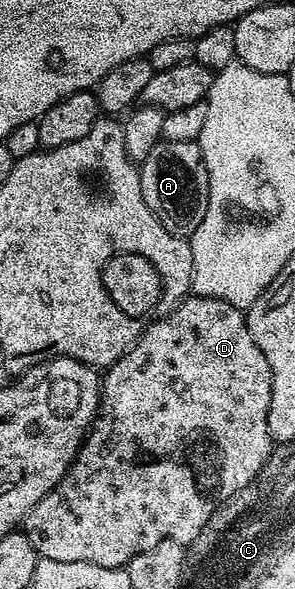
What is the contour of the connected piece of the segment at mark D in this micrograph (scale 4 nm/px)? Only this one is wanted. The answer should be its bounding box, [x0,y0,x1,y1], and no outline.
[24,294,272,568]

